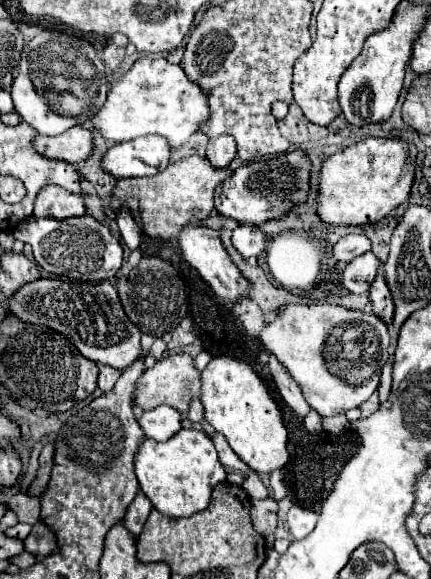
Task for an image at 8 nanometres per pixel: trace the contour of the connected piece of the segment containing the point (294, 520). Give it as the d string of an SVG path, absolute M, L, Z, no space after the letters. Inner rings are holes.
M293 506L287 512L287 522L289 522L289 530L291 530L293 538L301 540L301 538L305 538L307 534L313 532L313 528L317 524L317 514L309 512L309 510L301 508L301 506Z

